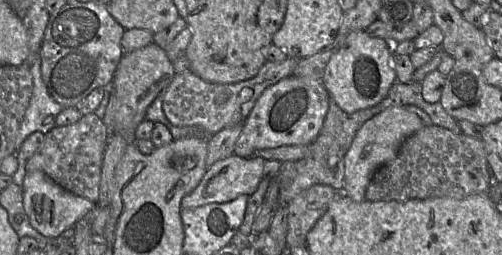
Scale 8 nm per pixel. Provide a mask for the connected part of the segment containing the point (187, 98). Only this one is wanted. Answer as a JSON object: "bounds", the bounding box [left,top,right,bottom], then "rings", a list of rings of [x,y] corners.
{"bounds":[163,57,300,135],"rings":[[[287,57],[280,62],[266,61],[257,75],[237,83],[210,83],[191,71],[175,73],[172,81],[164,90],[163,112],[174,126],[201,128],[209,135],[227,127],[243,124],[265,88],[292,75],[300,59]]]}

